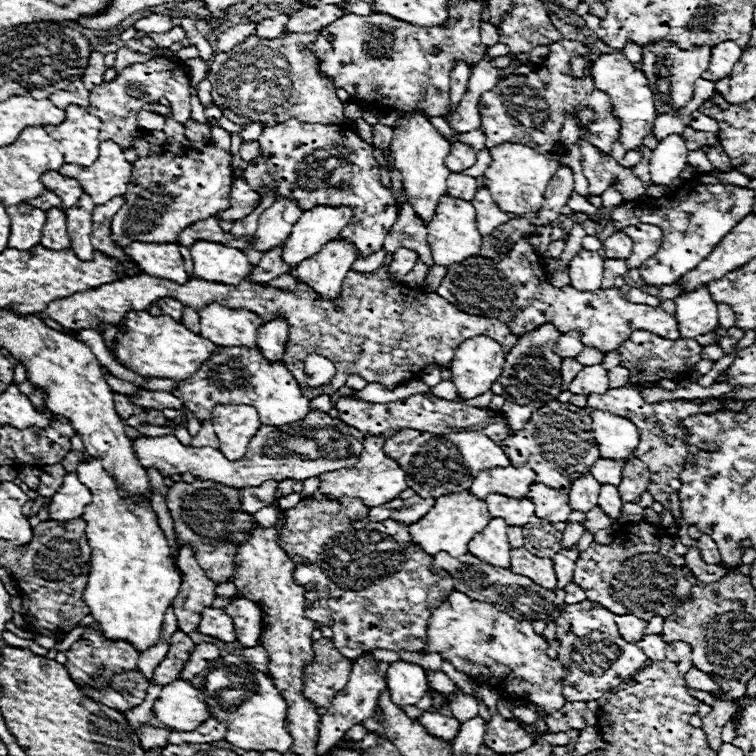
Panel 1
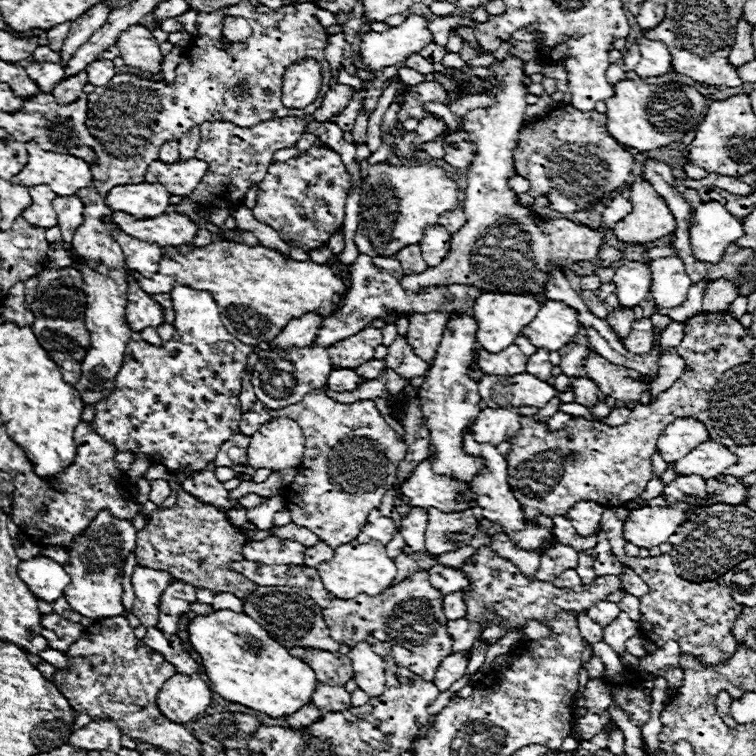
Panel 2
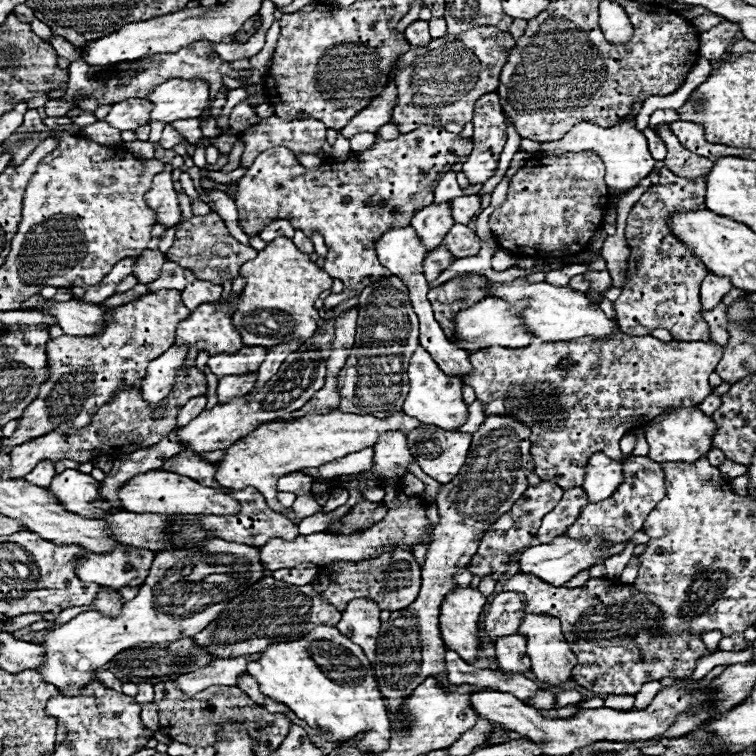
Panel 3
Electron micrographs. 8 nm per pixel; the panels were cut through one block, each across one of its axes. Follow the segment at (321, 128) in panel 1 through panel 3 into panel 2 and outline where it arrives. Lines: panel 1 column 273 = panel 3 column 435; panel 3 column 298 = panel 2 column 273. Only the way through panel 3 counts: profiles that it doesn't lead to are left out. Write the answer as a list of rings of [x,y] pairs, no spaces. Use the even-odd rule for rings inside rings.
[[[312,146],[310,150],[300,152],[300,156],[288,162],[270,164],[264,180],[258,184],[258,198],[256,198],[256,206],[252,208],[252,214],[258,222],[274,228],[286,242],[292,242],[304,252],[310,252],[310,250],[326,246],[328,238],[342,228],[344,204],[346,204],[348,192],[350,192],[350,174],[346,172],[346,166],[342,164],[340,154],[336,154],[330,148]]]

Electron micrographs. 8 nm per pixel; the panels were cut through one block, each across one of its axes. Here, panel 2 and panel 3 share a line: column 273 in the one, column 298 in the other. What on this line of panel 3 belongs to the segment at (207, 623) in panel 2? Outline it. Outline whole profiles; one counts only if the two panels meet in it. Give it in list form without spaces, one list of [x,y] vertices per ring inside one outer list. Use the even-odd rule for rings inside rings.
[[[322,624],[298,640],[270,644],[258,660],[248,664],[246,672],[258,682],[264,696],[286,704],[312,728],[330,732],[334,742],[346,742],[364,732],[364,738],[356,742],[358,750],[382,752],[388,748],[390,720],[376,678],[362,648],[342,636],[338,628]]]

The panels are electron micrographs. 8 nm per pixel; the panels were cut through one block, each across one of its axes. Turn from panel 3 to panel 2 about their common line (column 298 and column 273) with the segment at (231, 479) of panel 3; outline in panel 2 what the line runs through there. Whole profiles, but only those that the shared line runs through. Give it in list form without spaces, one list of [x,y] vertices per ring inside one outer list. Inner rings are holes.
[[[272,418],[250,436],[248,462],[252,468],[296,468],[304,456],[304,436],[290,418]]]

